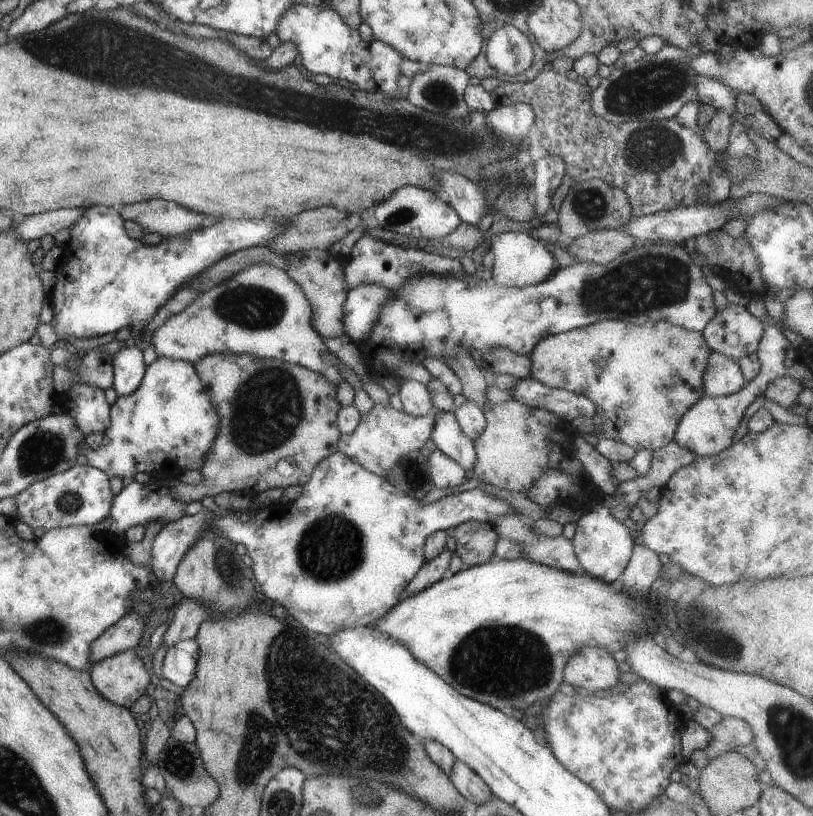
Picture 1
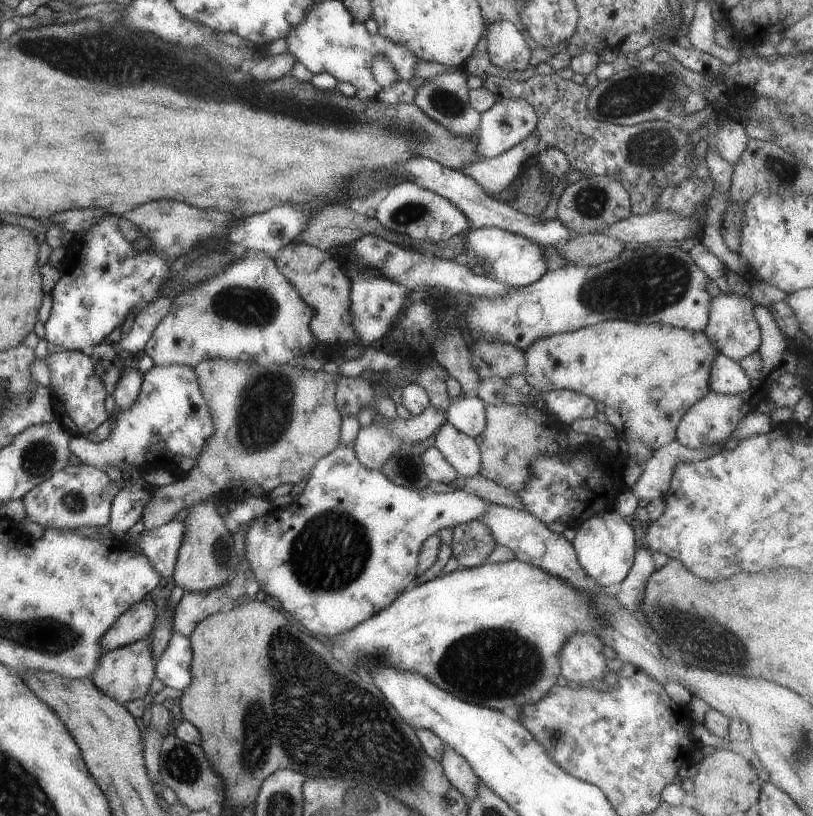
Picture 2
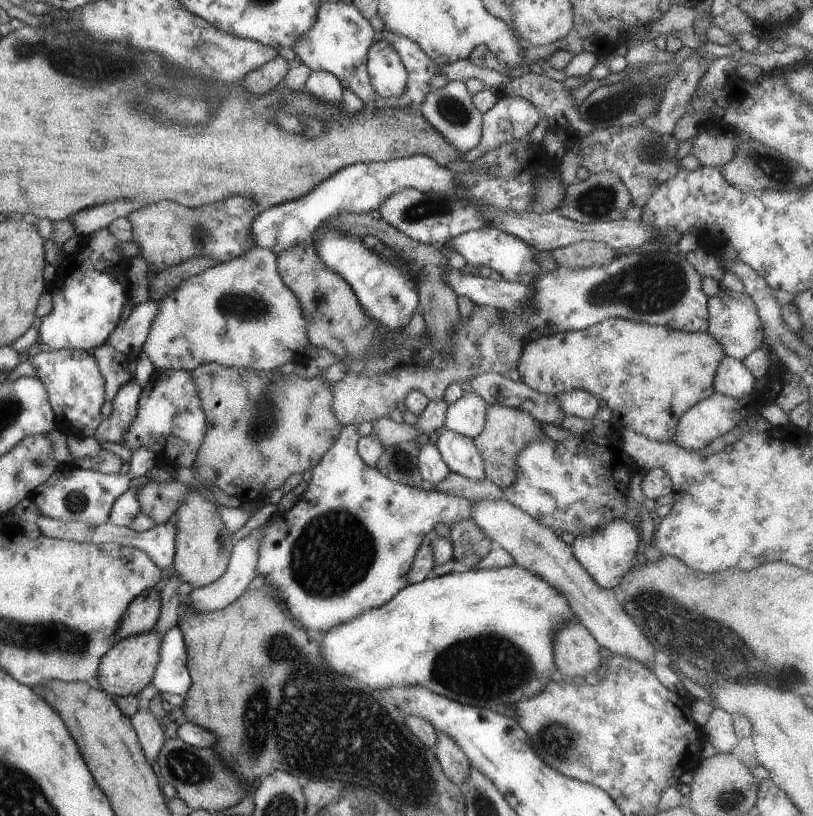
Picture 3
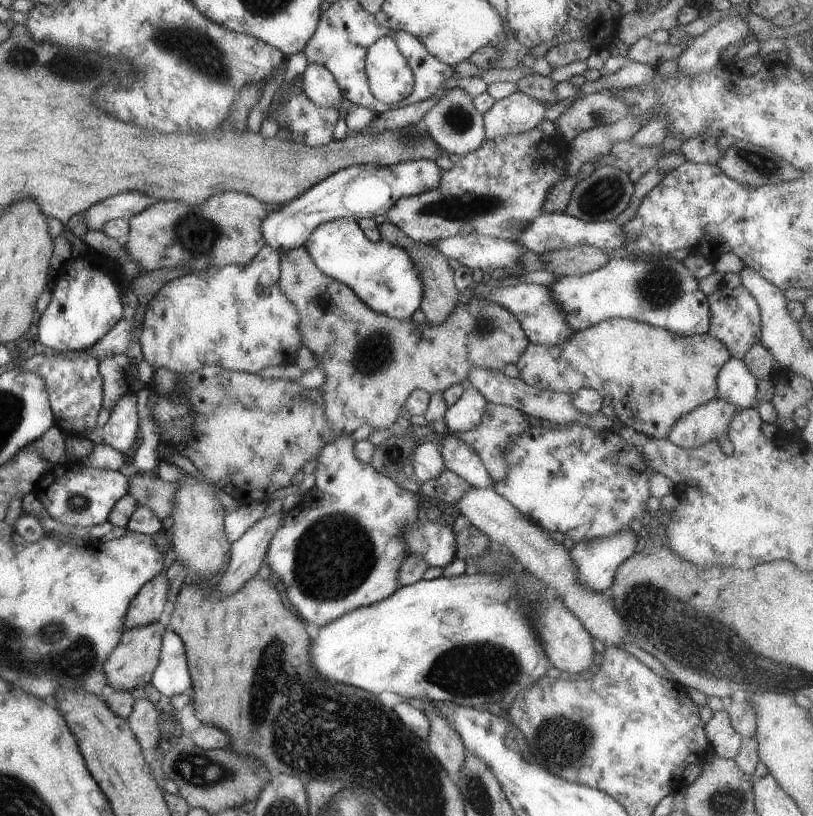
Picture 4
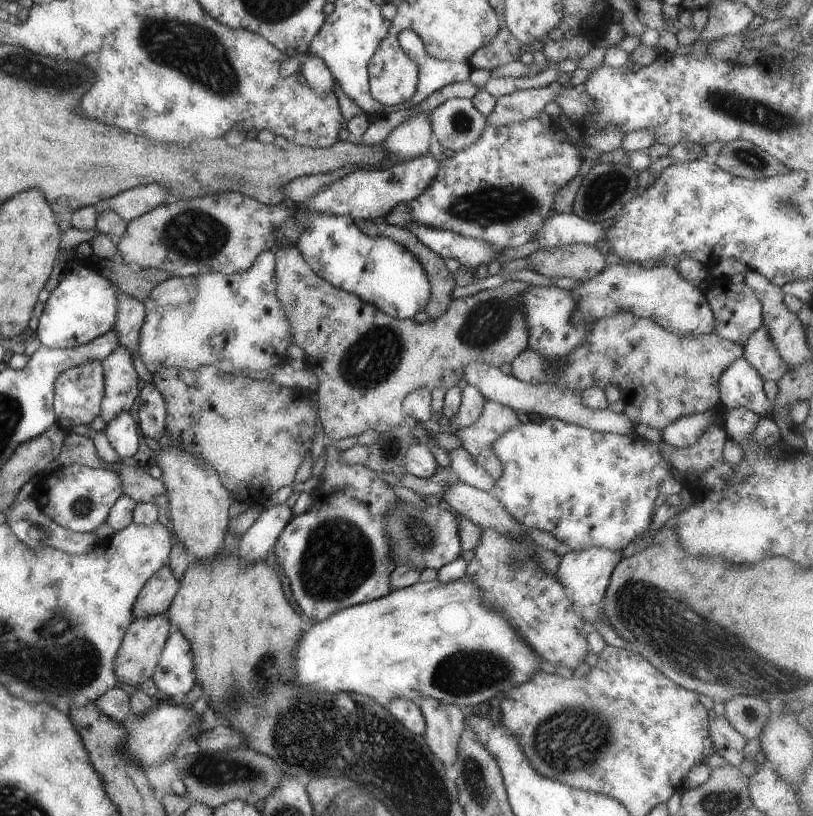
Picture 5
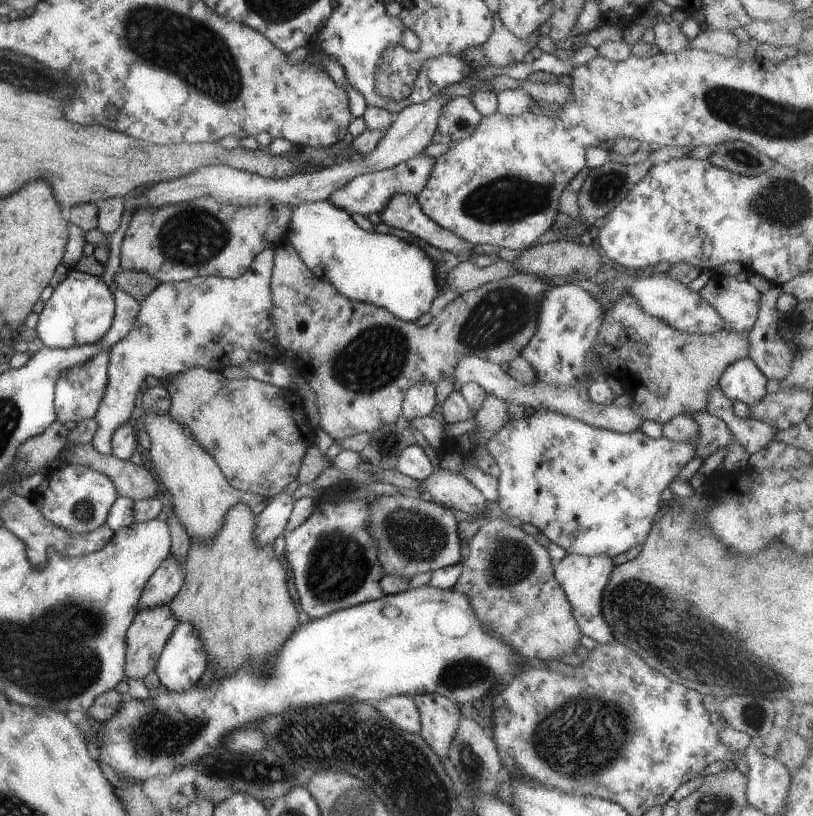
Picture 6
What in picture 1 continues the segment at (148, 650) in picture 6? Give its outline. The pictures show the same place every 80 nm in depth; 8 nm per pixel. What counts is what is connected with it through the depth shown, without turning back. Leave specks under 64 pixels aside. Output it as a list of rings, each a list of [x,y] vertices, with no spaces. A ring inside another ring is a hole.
[[[135,648],[127,649],[97,661],[88,670],[91,682],[98,693],[110,703],[126,709],[130,709],[137,699],[145,697],[145,687],[153,678],[151,672],[145,671],[143,662],[135,656],[134,650]]]

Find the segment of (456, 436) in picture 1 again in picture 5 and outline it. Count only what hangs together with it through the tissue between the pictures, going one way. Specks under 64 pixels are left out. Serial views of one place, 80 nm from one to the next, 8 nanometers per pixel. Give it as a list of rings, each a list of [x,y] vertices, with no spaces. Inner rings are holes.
[[[463,447],[453,448],[447,453],[449,467],[457,480],[485,492],[493,488],[493,477]]]

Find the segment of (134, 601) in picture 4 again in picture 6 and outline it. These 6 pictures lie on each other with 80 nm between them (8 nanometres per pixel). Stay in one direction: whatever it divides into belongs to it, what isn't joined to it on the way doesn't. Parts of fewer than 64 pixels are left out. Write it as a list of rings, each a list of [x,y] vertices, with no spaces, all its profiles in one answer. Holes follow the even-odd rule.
[[[170,554],[167,555],[167,558],[163,559],[163,562],[159,564],[143,585],[143,590],[136,604],[137,610],[142,611],[168,604],[181,588],[183,577],[182,565],[178,564]]]

